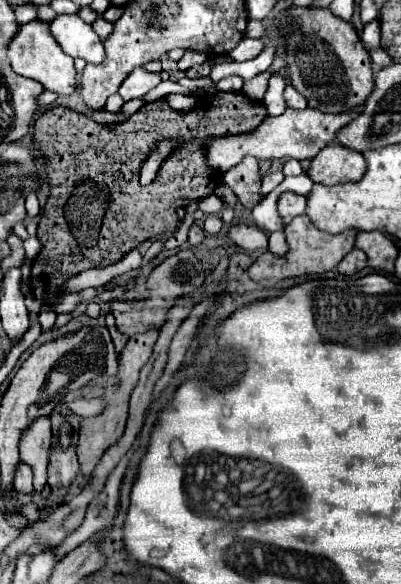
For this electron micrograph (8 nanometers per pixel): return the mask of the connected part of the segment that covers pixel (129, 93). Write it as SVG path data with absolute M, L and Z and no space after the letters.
M140 66L140 68L132 70L132 74L124 80L118 94L124 98L124 102L128 102L134 98L142 98L144 94L148 94L158 84L160 84L160 74L152 74Z

